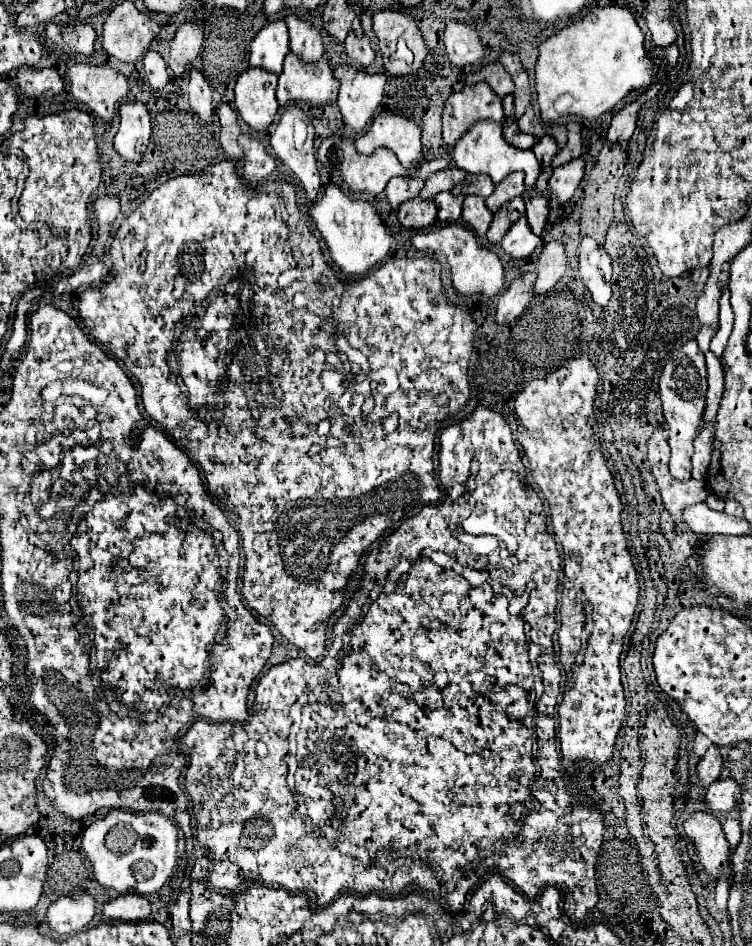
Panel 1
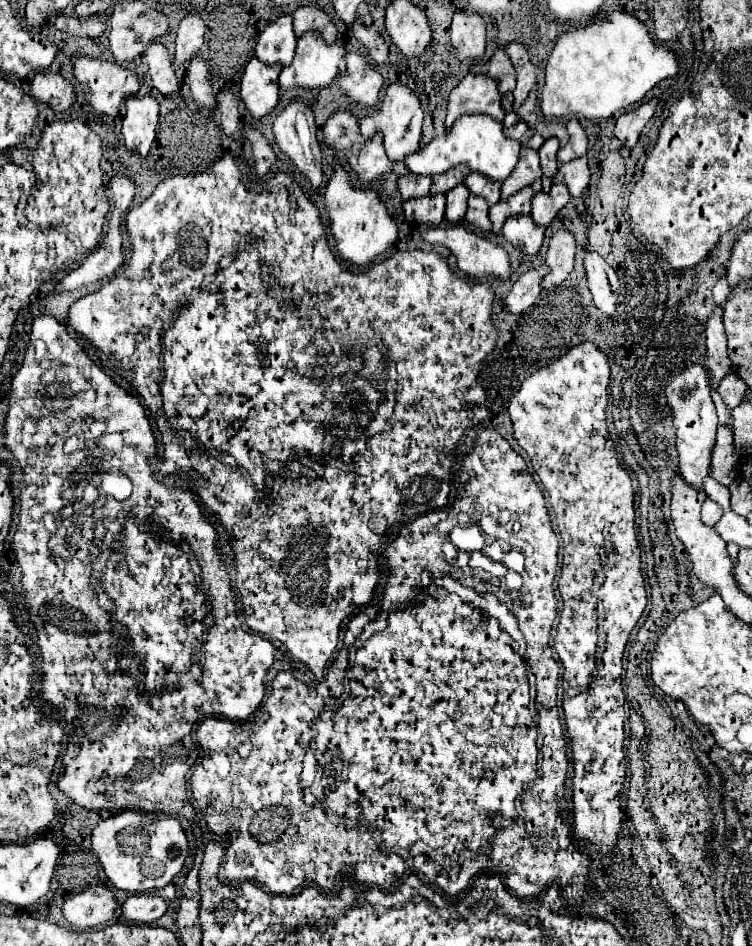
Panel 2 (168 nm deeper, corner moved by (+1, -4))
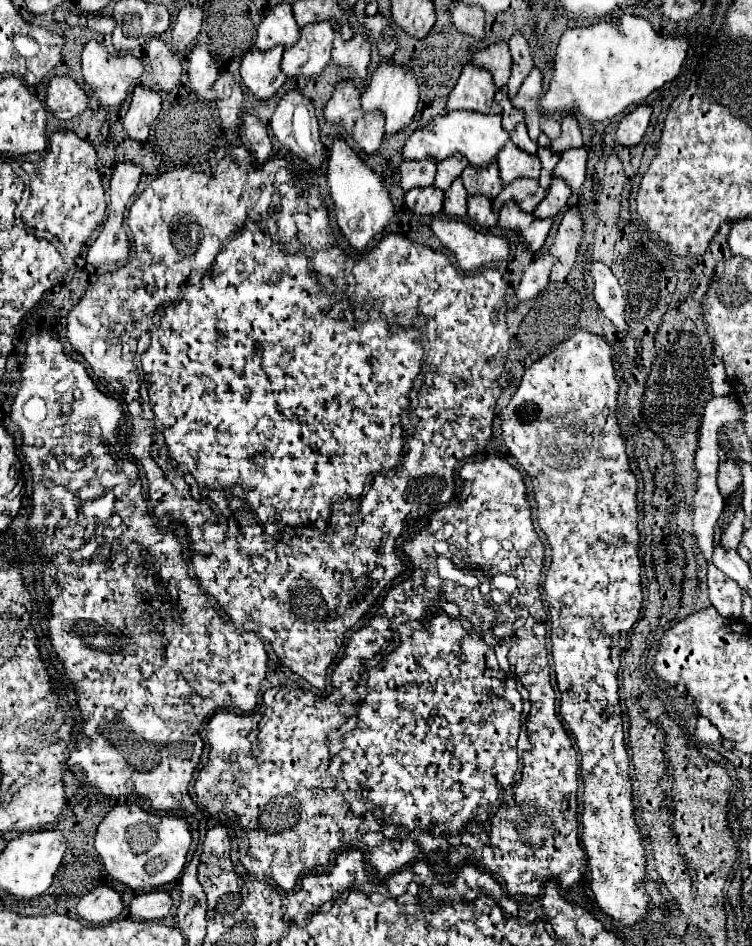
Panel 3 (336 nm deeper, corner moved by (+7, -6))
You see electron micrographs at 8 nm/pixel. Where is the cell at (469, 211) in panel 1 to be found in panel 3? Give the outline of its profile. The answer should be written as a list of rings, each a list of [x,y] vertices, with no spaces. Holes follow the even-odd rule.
[[[482,196],[468,198],[468,216],[482,228],[494,228],[498,224],[498,212],[492,210],[492,202]]]

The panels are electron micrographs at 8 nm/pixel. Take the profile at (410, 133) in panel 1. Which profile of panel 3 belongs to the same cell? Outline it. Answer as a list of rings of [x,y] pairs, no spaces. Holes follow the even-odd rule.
[[[382,64],[370,76],[370,84],[360,98],[360,104],[362,104],[364,112],[380,112],[386,118],[386,138],[394,136],[396,132],[406,128],[416,114],[418,82],[416,82],[414,74],[408,72],[406,68],[396,66],[396,64]]]

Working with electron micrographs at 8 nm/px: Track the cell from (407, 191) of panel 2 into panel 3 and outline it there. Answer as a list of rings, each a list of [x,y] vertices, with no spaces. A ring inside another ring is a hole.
[[[404,160],[400,164],[400,186],[404,192],[408,192],[412,188],[432,186],[434,176],[436,176],[436,162],[434,160],[422,160],[422,162]]]

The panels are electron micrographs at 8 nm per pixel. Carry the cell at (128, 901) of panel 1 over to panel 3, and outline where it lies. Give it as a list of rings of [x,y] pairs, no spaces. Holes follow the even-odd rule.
[[[152,890],[146,894],[138,894],[130,902],[130,916],[136,920],[160,920],[168,914],[172,900],[166,892]]]

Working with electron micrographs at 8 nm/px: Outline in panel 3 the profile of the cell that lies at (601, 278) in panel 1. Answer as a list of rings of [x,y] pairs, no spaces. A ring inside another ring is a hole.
[[[592,262],[592,278],[594,278],[594,300],[600,306],[602,314],[620,332],[626,332],[628,326],[624,322],[624,296],[616,276],[610,272],[608,266]]]

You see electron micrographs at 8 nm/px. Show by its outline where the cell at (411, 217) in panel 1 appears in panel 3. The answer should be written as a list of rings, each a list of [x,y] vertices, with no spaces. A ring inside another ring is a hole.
[[[430,186],[430,188],[414,188],[410,192],[406,192],[406,206],[408,210],[412,210],[414,214],[420,216],[436,216],[442,210],[442,200],[444,200],[444,192]]]

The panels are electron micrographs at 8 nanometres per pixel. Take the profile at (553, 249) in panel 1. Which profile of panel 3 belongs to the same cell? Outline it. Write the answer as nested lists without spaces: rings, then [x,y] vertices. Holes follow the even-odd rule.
[[[568,210],[564,214],[564,218],[556,230],[554,242],[548,250],[556,258],[556,264],[550,272],[552,282],[562,282],[568,276],[568,272],[576,260],[576,250],[578,250],[580,238],[582,238],[582,218],[578,212]]]

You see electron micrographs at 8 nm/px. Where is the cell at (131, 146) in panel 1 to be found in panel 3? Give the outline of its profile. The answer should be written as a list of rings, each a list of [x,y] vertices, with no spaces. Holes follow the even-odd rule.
[[[136,86],[132,92],[130,108],[122,122],[124,132],[138,142],[146,142],[150,126],[158,116],[158,112],[160,112],[160,94],[156,94],[150,88]]]

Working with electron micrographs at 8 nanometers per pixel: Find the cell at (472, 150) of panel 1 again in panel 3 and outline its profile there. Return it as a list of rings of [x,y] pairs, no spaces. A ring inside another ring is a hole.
[[[448,112],[442,116],[436,116],[428,126],[416,130],[404,144],[402,156],[404,160],[426,160],[432,158],[436,162],[442,162],[454,154],[466,156],[470,166],[486,168],[492,164],[492,160],[498,156],[502,146],[510,140],[506,130],[502,128],[502,116],[500,114],[480,114],[480,112]]]

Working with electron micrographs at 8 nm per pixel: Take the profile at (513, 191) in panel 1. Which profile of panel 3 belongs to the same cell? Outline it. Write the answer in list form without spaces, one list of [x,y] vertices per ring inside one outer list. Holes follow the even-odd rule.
[[[508,142],[496,160],[500,168],[502,186],[508,186],[508,182],[514,182],[516,178],[534,178],[540,176],[540,160],[534,154],[526,154],[512,142]]]

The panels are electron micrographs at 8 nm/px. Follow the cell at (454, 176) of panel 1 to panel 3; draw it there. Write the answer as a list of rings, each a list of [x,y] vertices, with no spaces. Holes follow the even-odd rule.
[[[456,154],[456,156],[450,156],[442,162],[438,162],[438,172],[436,172],[436,180],[434,180],[434,188],[440,188],[440,190],[448,190],[450,184],[462,174],[462,170],[468,166],[466,158]]]

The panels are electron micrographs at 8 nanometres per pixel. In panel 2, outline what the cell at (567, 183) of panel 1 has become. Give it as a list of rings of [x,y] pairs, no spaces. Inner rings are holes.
[[[586,156],[562,164],[558,168],[558,174],[554,176],[554,182],[564,182],[568,186],[570,194],[574,198],[578,198],[584,192],[584,188],[588,186],[588,182],[590,182],[590,170],[588,170]]]

